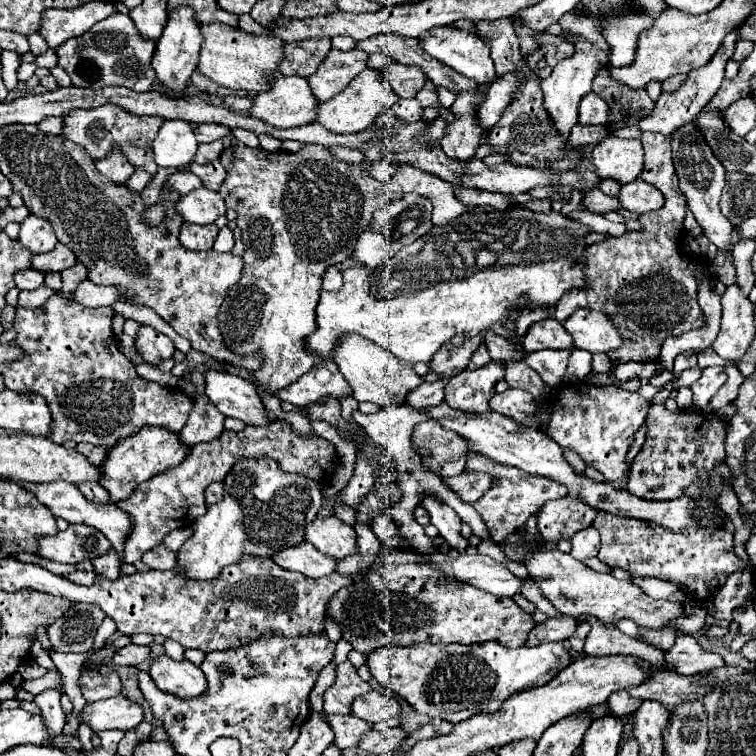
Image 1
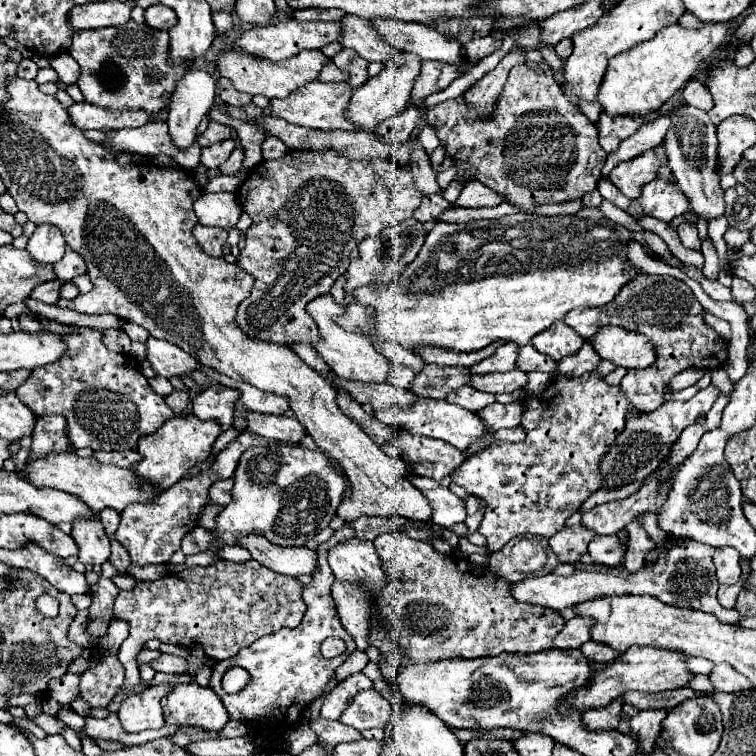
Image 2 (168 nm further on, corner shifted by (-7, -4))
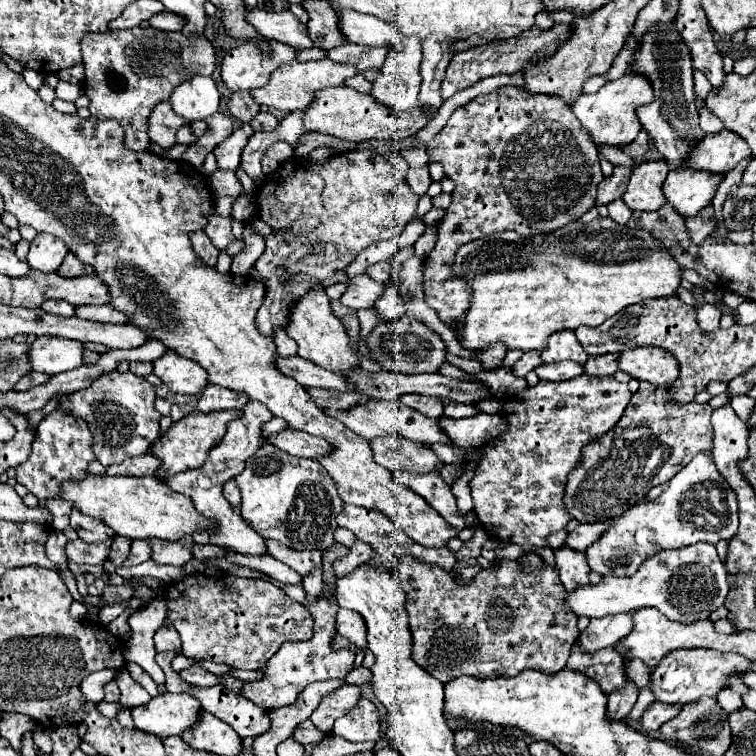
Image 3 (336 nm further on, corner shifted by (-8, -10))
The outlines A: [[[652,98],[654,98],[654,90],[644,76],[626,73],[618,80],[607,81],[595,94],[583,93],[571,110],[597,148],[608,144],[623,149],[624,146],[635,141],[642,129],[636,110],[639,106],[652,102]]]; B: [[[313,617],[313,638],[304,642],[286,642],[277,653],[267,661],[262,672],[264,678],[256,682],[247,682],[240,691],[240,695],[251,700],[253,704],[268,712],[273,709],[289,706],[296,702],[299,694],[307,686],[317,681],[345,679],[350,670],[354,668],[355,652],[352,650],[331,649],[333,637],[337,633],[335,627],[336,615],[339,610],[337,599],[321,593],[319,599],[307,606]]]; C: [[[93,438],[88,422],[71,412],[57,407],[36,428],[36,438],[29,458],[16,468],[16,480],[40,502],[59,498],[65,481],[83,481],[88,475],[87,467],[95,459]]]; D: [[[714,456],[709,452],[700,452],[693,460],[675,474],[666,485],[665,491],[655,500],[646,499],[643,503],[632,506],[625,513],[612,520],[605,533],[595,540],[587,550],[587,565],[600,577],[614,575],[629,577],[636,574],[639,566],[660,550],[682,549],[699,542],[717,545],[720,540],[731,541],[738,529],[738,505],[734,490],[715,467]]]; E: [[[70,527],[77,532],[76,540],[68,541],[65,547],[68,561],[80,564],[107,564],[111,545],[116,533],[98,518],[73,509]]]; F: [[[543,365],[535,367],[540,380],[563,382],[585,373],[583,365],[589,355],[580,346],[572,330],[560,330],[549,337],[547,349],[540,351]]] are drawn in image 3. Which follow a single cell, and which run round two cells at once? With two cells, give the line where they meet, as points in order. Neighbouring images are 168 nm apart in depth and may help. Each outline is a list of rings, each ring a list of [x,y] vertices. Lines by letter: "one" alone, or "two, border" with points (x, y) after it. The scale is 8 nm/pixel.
A: one
B: one
C: one
D: one
E: two, border (78, 538), (88, 542), (103, 541), (107, 538), (113, 539)
F: two, border (544, 363), (571, 360), (577, 361), (582, 365)

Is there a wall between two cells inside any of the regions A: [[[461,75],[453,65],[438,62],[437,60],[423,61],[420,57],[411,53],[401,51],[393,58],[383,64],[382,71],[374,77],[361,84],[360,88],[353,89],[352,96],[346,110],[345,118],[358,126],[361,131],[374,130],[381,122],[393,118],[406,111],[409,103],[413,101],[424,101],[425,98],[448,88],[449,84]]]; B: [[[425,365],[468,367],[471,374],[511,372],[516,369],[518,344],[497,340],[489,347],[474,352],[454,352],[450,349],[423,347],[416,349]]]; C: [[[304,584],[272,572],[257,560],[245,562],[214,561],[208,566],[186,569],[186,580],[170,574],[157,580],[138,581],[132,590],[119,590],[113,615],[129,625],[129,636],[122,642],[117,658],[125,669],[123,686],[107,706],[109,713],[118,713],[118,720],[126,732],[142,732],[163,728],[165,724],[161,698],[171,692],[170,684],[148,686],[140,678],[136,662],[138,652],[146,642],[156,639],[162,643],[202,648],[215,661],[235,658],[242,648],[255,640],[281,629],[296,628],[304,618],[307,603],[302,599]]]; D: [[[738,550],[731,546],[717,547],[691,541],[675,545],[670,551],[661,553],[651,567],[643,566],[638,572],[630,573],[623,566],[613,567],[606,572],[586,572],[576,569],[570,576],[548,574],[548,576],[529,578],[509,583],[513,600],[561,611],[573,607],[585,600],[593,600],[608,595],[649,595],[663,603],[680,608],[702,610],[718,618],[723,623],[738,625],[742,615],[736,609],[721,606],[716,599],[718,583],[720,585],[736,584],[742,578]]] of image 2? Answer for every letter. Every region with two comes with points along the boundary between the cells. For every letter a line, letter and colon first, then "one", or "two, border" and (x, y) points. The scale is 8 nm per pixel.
A: two, border (423, 61), (420, 65), (420, 71), (412, 82), (410, 90), (410, 99), (412, 101)
B: two, border (508, 343), (501, 345), (469, 369)
C: two, border (149, 687), (130, 694), (121, 703), (117, 711)
D: two, border (714, 548), (711, 560), (715, 567), (715, 577), (718, 582)

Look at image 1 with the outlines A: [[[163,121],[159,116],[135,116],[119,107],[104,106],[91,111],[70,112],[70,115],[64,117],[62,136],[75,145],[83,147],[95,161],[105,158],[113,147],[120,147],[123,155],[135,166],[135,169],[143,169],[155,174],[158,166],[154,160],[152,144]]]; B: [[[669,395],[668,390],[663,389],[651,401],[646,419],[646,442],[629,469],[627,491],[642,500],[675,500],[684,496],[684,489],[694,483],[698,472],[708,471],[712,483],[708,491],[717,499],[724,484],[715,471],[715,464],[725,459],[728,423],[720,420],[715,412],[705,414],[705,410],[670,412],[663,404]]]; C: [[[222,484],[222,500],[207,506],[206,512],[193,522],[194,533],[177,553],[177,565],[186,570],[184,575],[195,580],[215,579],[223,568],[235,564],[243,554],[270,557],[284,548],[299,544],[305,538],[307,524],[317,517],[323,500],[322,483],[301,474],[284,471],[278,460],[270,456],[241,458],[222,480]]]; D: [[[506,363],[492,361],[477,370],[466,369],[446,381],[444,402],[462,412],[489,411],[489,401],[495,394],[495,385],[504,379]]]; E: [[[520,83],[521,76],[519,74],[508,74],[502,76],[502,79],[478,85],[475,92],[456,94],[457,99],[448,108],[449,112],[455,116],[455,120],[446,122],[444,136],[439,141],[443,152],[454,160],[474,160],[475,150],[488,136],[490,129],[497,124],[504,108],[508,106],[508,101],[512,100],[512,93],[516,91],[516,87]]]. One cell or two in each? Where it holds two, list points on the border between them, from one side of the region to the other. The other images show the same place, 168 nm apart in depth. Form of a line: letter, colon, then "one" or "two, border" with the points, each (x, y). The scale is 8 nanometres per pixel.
A: one
B: one
C: one
D: one
E: two, border (490, 83), (477, 112), (479, 122), (485, 131), (483, 133), (485, 137)

